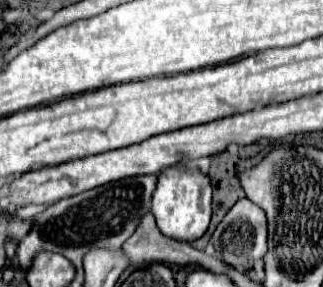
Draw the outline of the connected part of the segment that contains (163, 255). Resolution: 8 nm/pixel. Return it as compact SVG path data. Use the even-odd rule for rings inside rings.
M145 214L141 218L137 230L133 236L125 242L123 252L129 256L131 262L139 264L151 264L151 262L163 262L163 264L189 264L195 262L199 266L209 268L209 258L205 252L195 250L187 242L173 242L173 238L165 238L161 230L157 230L153 214Z

